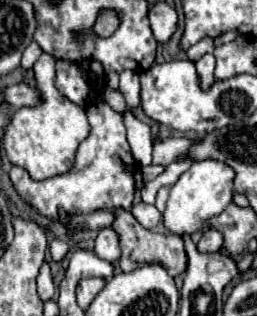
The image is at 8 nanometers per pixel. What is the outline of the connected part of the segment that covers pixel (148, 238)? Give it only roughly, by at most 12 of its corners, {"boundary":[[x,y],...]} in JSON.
{"boundary":[[114,208],[120,268],[160,264],[170,276],[186,270],[176,234],[142,228],[130,210]]}

